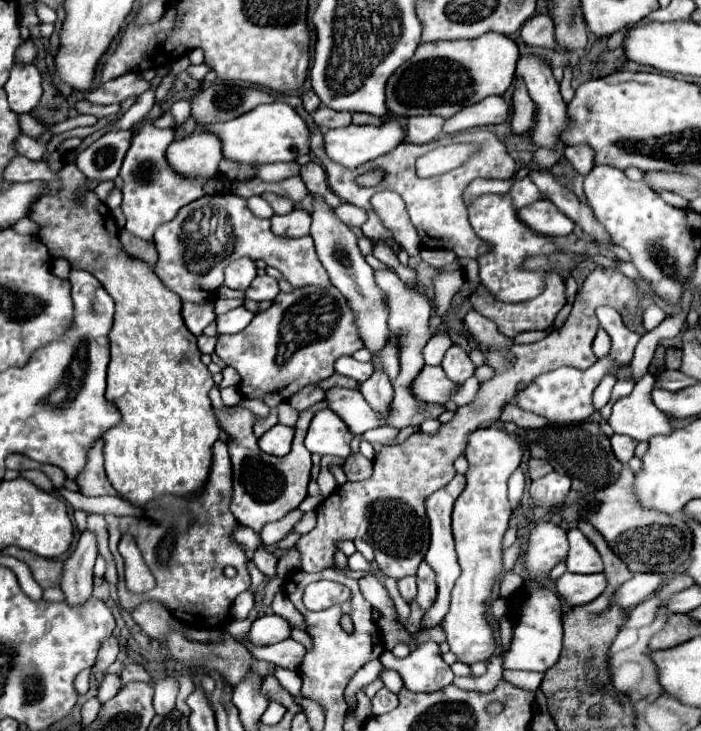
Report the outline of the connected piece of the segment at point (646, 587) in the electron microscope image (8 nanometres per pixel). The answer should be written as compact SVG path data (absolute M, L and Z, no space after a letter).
M633 575L631 581L623 583L613 595L611 595L611 603L621 607L621 609L629 609L635 607L637 603L645 601L649 595L653 595L663 583L663 575Z

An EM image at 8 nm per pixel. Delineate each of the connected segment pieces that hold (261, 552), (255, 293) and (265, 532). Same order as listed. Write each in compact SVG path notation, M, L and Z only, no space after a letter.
M259 545L255 549L255 557L253 557L255 565L259 567L261 573L265 573L267 577L275 577L275 565L277 565L277 557L273 553L269 553L265 549L265 545Z
M259 275L253 279L249 291L245 291L247 299L253 299L253 301L273 301L279 293L279 285L273 277L269 275Z
M297 509L297 511L287 513L287 515L285 515L285 519L277 521L277 523L269 523L267 527L263 527L260 533L262 542L268 546L283 539L286 535L288 535L288 533L291 532L293 525L301 519L301 515L303 515L303 513Z

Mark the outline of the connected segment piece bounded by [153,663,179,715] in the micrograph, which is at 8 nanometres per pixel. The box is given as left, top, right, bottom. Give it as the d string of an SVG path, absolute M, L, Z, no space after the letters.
M171 663L167 669L167 677L163 681L157 681L153 687L155 687L155 697L153 697L155 713L169 715L169 711L175 709L175 697L179 691L179 683L171 677Z

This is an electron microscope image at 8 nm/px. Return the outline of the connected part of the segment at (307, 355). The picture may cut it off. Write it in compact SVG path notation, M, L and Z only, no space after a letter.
M309 285L309 287L299 287L293 289L291 293L279 293L279 301L273 301L273 305L267 311L261 311L253 317L253 321L235 335L219 335L217 339L217 349L215 353L231 367L237 369L241 375L241 393L245 397L257 397L263 399L271 412L265 419L257 417L253 425L253 433L261 437L267 429L271 429L277 423L277 413L275 405L283 403L289 399L289 395L297 393L301 387L317 383L321 379L327 379L329 375L335 373L333 365L339 357L343 355L353 355L357 349L361 349L363 343L357 337L357 331L353 327L353 311L347 305L347 299L335 289L335 287L319 287L319 285Z

